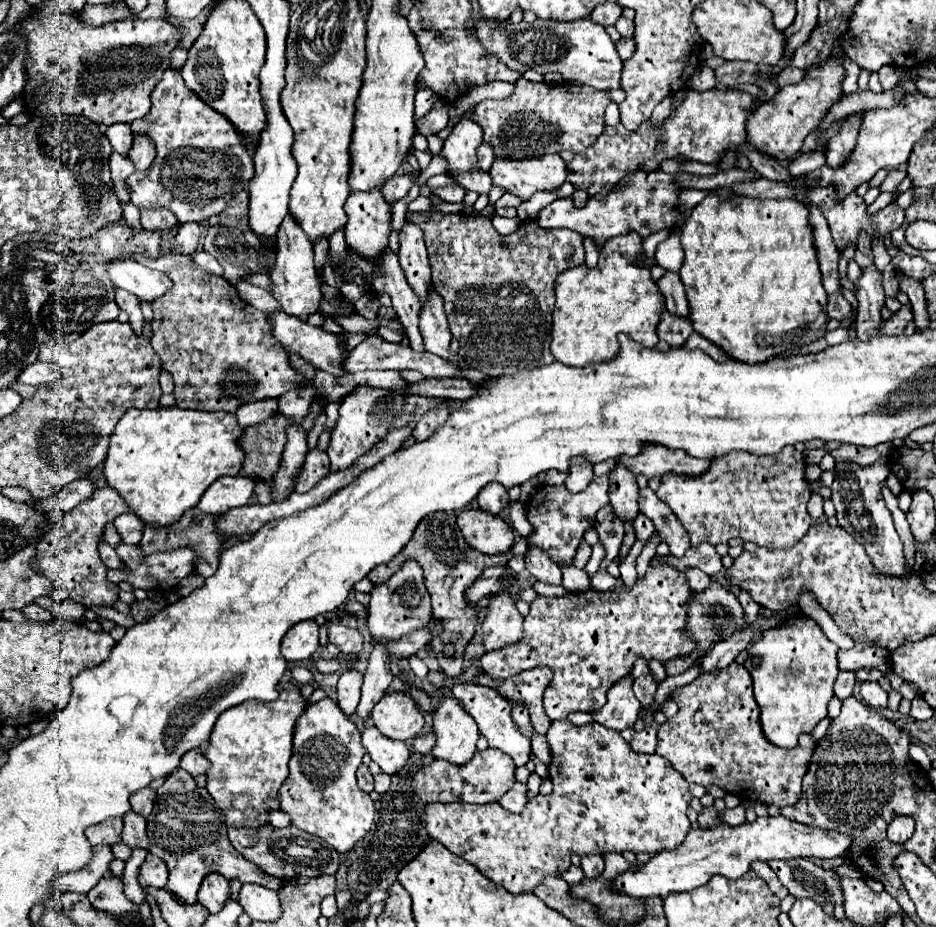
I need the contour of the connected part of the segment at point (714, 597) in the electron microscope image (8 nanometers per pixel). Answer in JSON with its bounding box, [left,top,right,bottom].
[666,583,746,675]

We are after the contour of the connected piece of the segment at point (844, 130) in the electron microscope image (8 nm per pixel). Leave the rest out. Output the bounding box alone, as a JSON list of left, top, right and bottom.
[826,111,864,167]

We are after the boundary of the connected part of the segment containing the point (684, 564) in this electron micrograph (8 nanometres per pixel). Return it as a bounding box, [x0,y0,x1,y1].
[660,543,722,575]

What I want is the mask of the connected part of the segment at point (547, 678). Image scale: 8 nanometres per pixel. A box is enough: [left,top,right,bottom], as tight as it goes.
[472,663,552,735]

